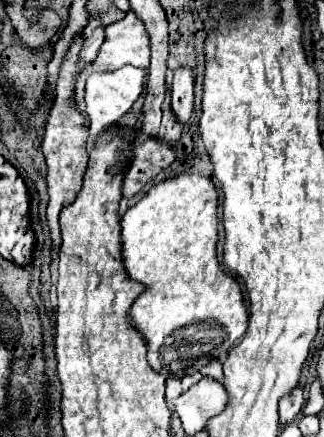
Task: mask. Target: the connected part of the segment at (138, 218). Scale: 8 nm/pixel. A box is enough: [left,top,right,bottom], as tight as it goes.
[121,173,249,377]

